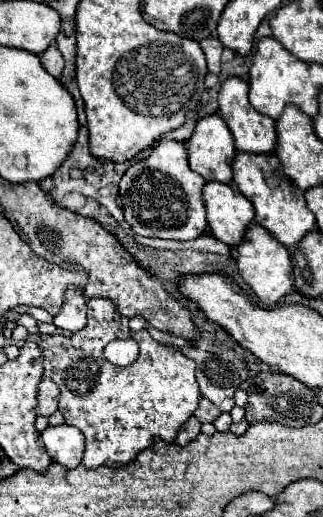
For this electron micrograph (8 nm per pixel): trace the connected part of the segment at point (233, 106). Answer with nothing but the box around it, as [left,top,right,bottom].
[218,78,276,154]

